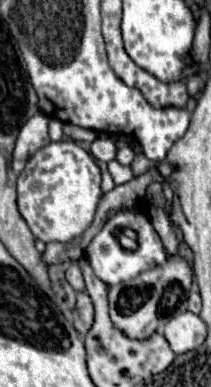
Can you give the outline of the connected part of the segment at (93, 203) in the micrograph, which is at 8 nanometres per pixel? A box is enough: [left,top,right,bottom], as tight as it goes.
[18,140,102,242]

